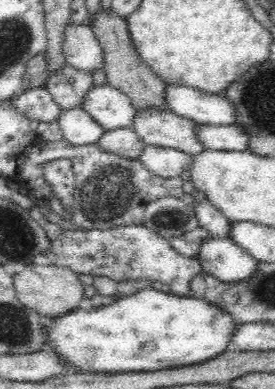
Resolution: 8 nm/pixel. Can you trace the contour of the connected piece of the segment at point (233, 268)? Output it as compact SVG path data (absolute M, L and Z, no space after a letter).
M212 236L202 240L196 259L202 273L226 283L249 280L256 273L258 265L256 259L233 241Z

